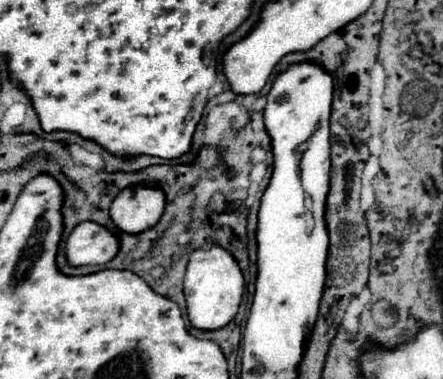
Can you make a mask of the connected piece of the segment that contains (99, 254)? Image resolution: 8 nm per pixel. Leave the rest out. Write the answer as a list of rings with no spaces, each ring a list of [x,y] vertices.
[[[96,222],[78,224],[66,242],[68,262],[72,266],[106,264],[118,252],[120,252],[120,238]]]

